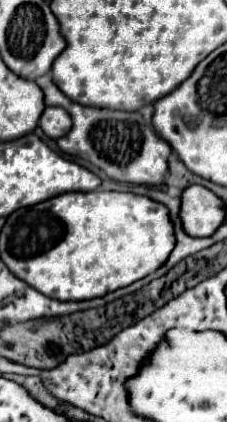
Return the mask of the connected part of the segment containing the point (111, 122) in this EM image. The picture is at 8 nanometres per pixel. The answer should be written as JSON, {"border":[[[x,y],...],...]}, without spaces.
{"border":[[[40,76],[36,84],[42,88],[46,106],[60,106],[72,118],[72,130],[58,138],[58,148],[66,154],[80,156],[92,162],[96,168],[104,170],[106,176],[118,182],[130,184],[146,184],[146,186],[160,186],[166,180],[168,172],[168,154],[170,144],[156,136],[152,126],[142,118],[140,112],[122,112],[122,110],[108,110],[108,108],[92,108],[72,102],[68,96],[60,92],[60,88],[52,82],[52,78]]]}

